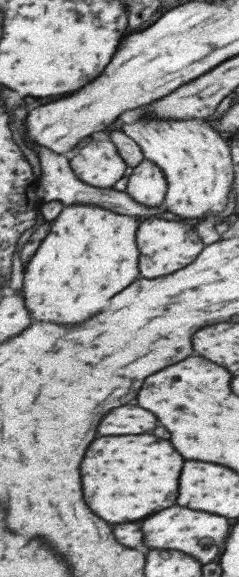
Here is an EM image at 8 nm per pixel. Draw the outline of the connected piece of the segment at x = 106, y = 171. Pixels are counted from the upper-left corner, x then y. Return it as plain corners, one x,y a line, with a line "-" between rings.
90,137
81,148
74,149
68,163
81,182
104,189
111,189
126,167
111,140
101,142

